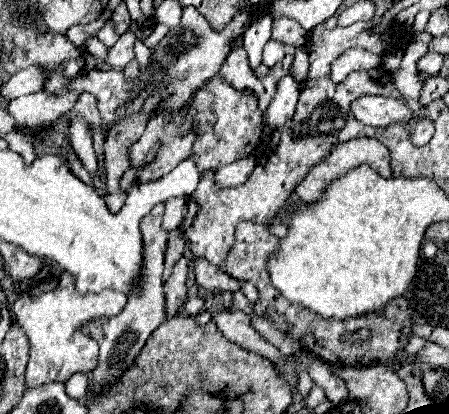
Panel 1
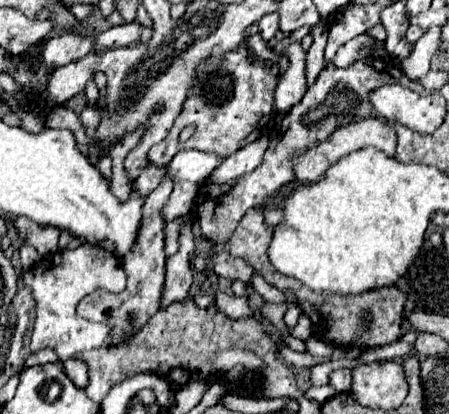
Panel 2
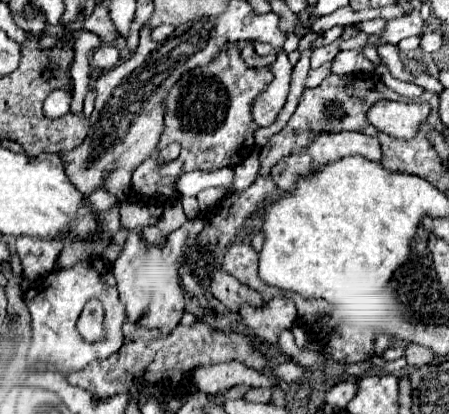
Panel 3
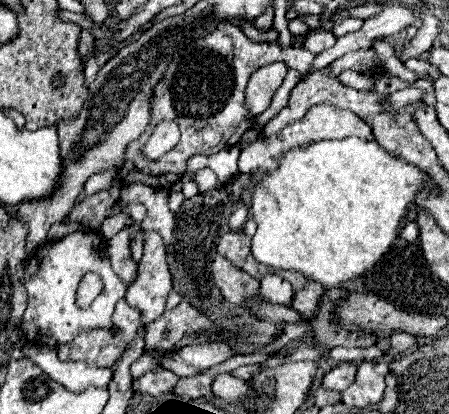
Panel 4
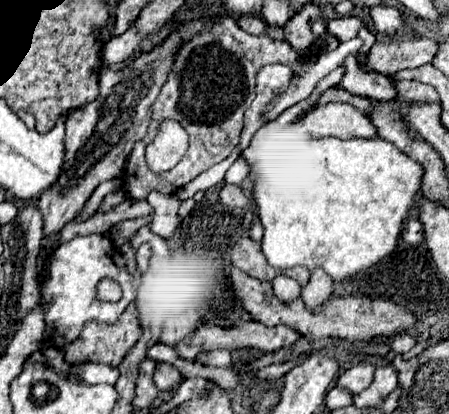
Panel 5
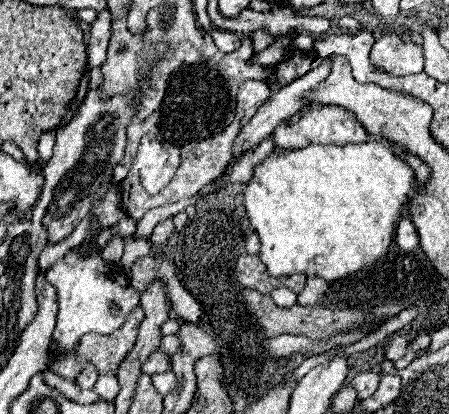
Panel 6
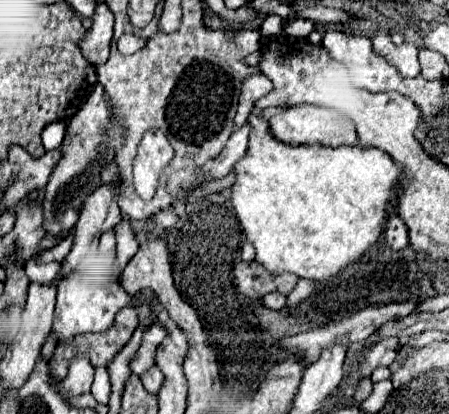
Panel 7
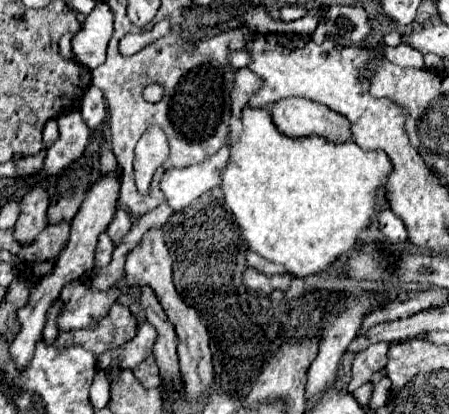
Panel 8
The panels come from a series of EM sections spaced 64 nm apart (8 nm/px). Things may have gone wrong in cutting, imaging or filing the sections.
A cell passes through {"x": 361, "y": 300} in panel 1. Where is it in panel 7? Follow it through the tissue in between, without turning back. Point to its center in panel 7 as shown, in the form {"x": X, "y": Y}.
{"x": 310, "y": 210}

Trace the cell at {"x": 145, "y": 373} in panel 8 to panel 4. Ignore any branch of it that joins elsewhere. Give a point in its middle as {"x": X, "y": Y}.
{"x": 160, "y": 384}

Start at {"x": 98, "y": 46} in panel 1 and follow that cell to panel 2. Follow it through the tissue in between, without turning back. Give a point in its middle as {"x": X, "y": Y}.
{"x": 107, "y": 6}

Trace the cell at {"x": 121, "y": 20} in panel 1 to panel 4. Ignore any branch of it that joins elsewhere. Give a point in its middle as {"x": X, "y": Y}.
{"x": 95, "y": 4}

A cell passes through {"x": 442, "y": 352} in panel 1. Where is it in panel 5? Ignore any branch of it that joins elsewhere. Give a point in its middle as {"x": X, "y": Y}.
{"x": 403, "y": 343}

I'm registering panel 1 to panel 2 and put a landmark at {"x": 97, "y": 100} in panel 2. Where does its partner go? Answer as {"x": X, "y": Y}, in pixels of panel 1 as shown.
{"x": 85, "y": 121}

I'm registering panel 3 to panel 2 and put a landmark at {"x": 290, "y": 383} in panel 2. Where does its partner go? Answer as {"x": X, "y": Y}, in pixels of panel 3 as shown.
{"x": 287, "y": 398}

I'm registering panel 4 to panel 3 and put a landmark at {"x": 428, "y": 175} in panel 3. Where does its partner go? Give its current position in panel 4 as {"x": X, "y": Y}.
{"x": 426, "y": 163}

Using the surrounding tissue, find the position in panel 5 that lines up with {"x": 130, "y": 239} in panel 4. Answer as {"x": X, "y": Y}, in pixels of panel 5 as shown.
{"x": 140, "y": 242}

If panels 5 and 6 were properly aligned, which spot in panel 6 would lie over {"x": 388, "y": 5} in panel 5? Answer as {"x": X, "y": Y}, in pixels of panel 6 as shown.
{"x": 368, "y": 20}

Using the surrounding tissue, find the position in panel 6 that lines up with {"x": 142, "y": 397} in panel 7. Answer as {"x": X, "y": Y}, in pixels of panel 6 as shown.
{"x": 147, "y": 393}

